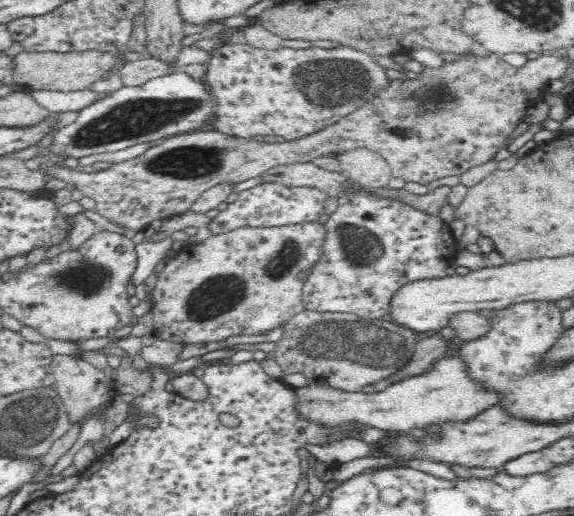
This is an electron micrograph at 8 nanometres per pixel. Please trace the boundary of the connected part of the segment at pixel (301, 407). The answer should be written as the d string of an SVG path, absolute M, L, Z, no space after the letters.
M460 357L437 360L428 372L409 376L380 392L344 392L317 384L297 388L293 392L297 398L295 412L303 420L327 427L363 424L363 427L394 432L423 429L443 421L467 421L499 401L497 393L481 391L473 383Z

